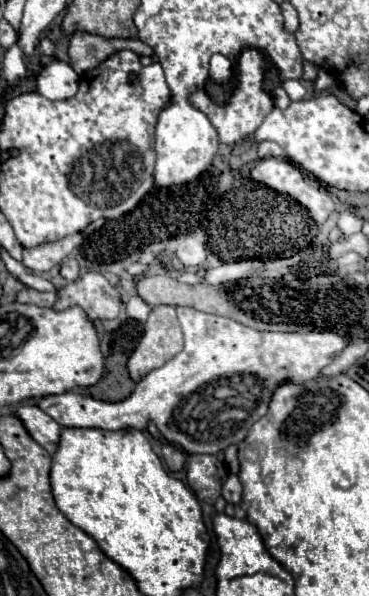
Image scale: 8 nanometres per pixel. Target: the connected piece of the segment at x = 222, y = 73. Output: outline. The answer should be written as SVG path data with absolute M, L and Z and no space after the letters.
M215 54L211 58L211 68L209 68L209 78L215 82L215 84L225 84L229 82L233 76L233 68L231 68L231 62L223 56L223 54Z

